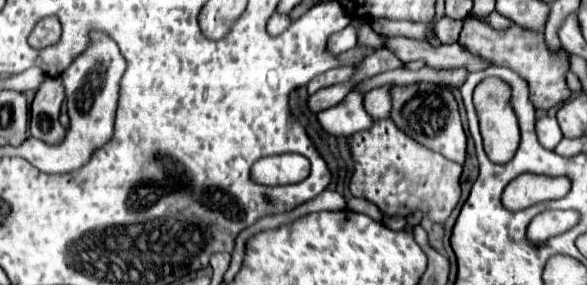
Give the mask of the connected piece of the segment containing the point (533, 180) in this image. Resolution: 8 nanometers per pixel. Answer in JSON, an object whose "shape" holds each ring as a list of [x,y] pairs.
{"shape":[[[524,173],[515,178],[503,191],[503,203],[511,211],[527,209],[541,201],[555,201],[569,193],[571,181],[567,176],[560,176],[550,181],[538,181],[538,175]]]}

